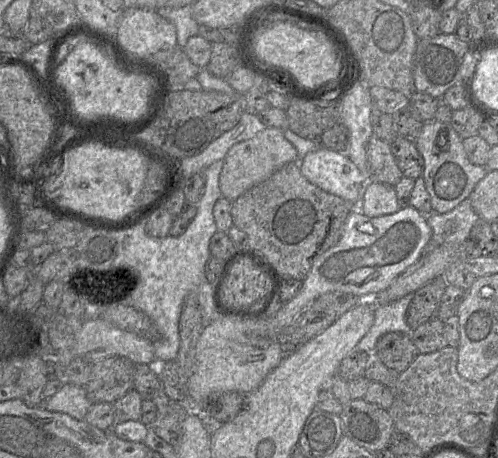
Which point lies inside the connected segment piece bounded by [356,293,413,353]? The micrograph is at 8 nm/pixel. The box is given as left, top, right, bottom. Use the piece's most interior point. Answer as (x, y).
(389, 317)

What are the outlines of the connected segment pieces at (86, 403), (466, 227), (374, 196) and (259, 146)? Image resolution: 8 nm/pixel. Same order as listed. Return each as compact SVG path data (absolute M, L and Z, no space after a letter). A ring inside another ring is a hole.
M67 382L53 396L44 398L39 406L52 412L62 412L84 420L93 403L87 398L84 386Z
M469 198L447 213L430 213L427 215L427 222L431 228L431 238L427 250L443 244L463 245L479 219Z
M369 181L362 190L359 209L368 217L389 215L400 210L394 186Z
M266 127L254 137L233 145L225 155L219 178L222 196L233 202L244 192L293 161L299 161L298 153L293 144L285 138L284 130Z

